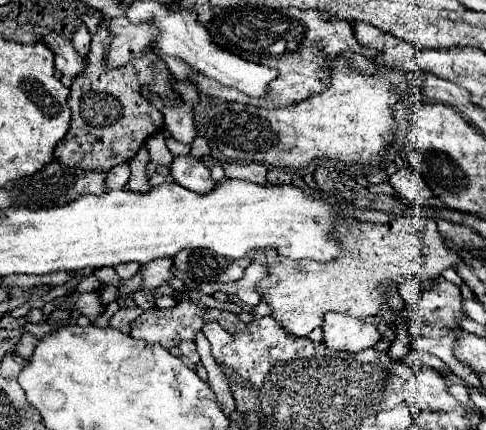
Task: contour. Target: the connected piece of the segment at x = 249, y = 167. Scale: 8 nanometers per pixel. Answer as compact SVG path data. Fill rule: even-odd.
M225 162L223 164L225 170L225 178L243 178L249 182L257 182L257 184L265 184L265 172L267 168L261 164L233 164L233 162Z

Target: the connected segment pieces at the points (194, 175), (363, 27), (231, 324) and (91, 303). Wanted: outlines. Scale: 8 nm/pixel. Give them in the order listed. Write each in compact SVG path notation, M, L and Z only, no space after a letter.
M175 156L169 170L177 184L181 184L183 188L189 188L193 192L203 194L215 186L215 182L209 176L209 168L199 158Z
M353 22L353 28L355 28L355 36L357 40L367 46L367 48L375 48L381 52L381 30L367 24L367 22Z
M179 300L177 306L167 308L167 310L159 310L159 308L149 308L145 310L133 324L131 324L131 336L133 338L145 338L151 342L159 342L163 348L173 348L183 340L195 340L195 334L203 328L205 322L219 322L227 332L235 334L235 332L243 332L243 328L247 328L247 324L233 312L223 312L223 310L215 310L215 308L201 308L199 304L191 302L191 300Z
M89 292L89 294L73 294L67 300L61 300L61 308L77 308L81 310L91 322L95 322L103 314L103 304L99 298L99 292Z

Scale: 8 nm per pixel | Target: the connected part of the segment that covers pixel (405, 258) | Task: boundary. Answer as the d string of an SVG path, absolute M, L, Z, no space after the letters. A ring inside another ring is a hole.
M401 216L389 224L371 224L355 220L349 230L339 232L345 254L327 264L315 260L287 260L275 250L267 250L265 262L269 276L257 286L263 300L271 306L273 316L283 324L289 334L307 336L313 328L321 326L325 312L349 312L357 318L377 316L389 308L391 288L405 278L417 278L425 288L433 286L435 276L443 270L457 270L465 260L459 252L447 248L435 220Z

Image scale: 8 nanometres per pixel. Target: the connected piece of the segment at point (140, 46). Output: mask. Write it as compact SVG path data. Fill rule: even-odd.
M111 18L109 28L113 28L113 44L109 48L109 64L113 68L127 64L139 52L143 52L159 35L154 24L133 24L125 18Z

